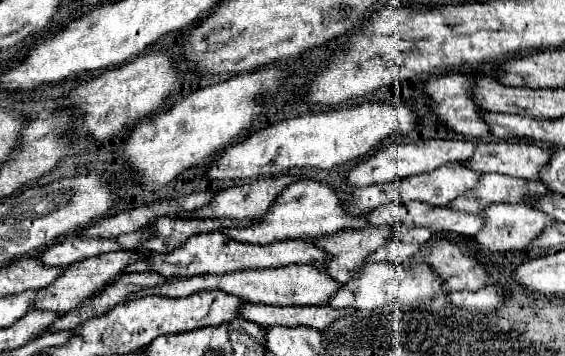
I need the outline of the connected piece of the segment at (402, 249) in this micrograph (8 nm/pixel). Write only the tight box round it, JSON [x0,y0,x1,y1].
[366,234,428,264]

